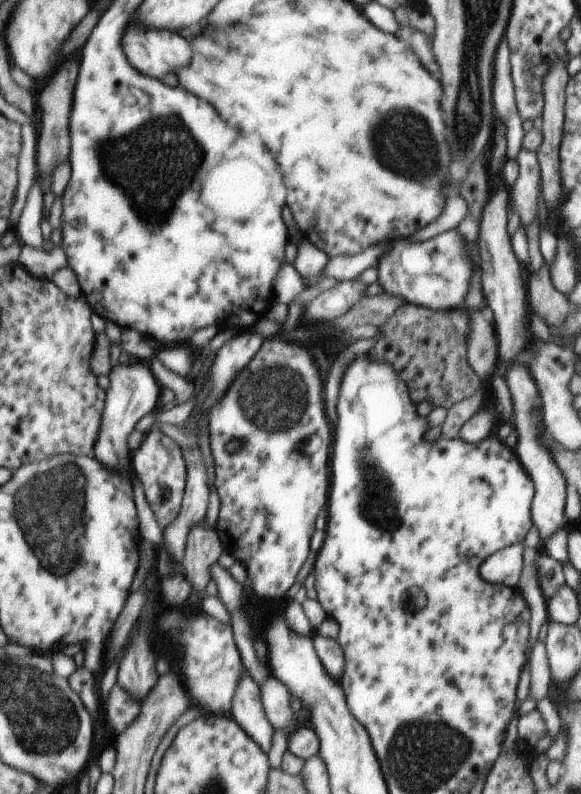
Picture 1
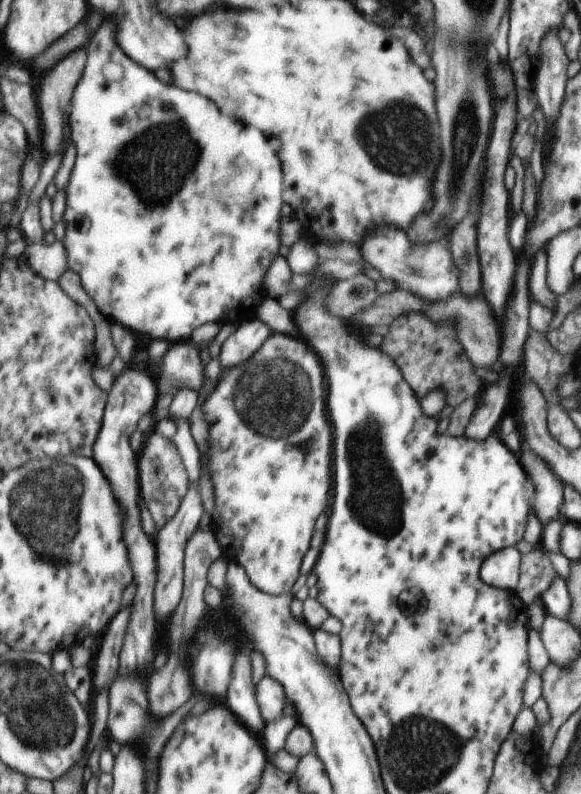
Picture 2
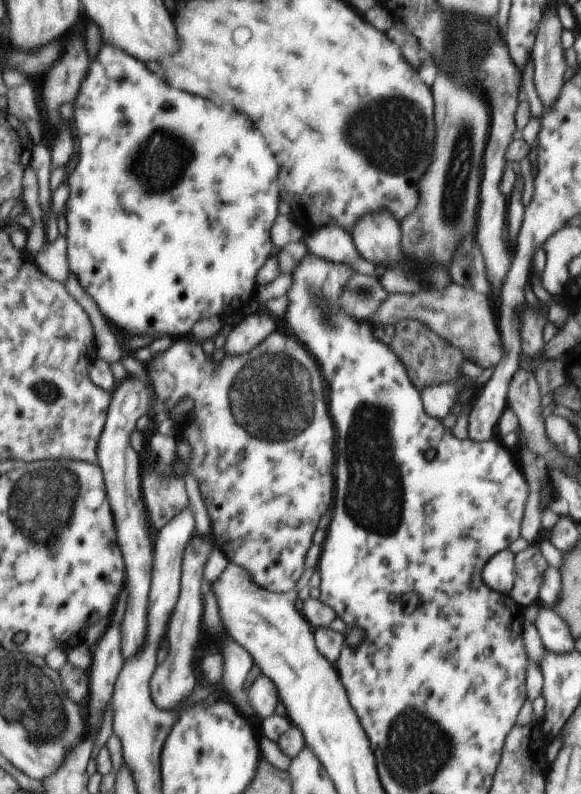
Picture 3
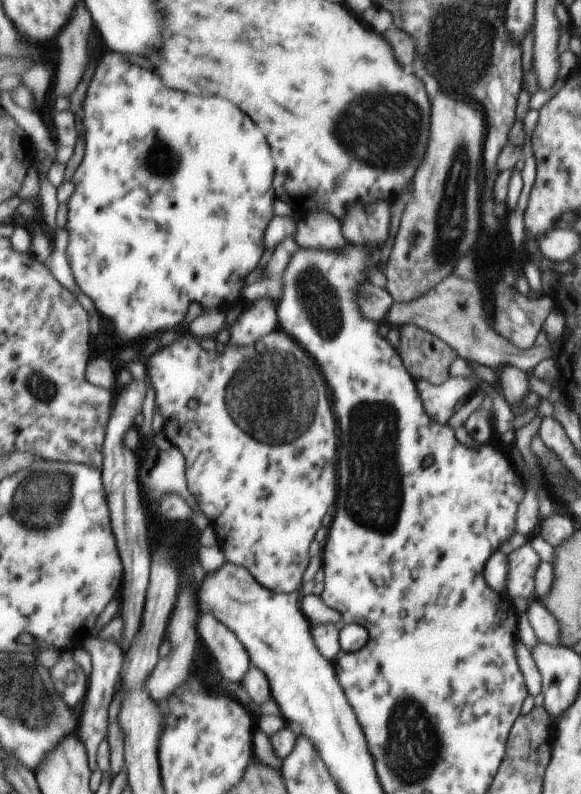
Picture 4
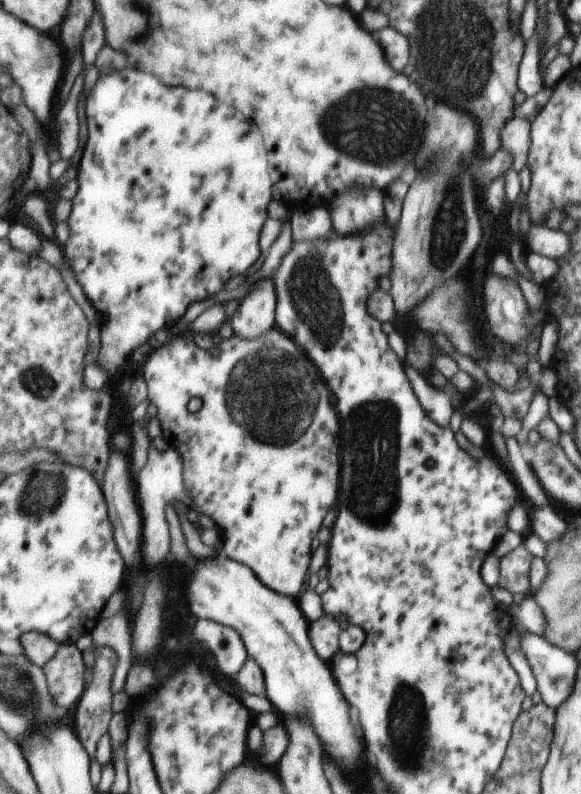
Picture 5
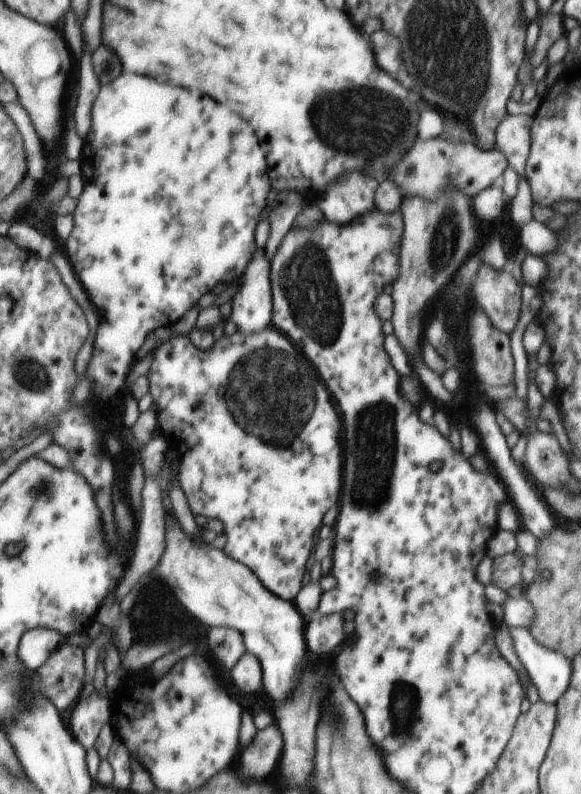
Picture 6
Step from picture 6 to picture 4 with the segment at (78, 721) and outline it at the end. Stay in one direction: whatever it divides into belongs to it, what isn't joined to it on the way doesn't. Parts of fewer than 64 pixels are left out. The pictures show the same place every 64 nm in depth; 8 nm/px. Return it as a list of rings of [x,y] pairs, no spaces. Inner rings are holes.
[[[91,637],[89,640],[86,640],[82,648],[89,650],[89,653],[93,656],[93,671],[88,679],[87,696],[85,696],[77,736],[85,746],[87,746],[90,761],[89,768],[93,771],[99,768],[98,750],[101,746],[101,742],[107,738],[109,706],[111,706],[111,702],[113,702],[113,698],[115,698],[115,686],[117,686],[117,680],[119,680],[121,670],[123,670],[125,654],[123,654],[123,650],[121,650],[119,644],[115,644],[115,642],[103,642],[103,640],[99,640],[99,644],[97,644],[97,638]]]

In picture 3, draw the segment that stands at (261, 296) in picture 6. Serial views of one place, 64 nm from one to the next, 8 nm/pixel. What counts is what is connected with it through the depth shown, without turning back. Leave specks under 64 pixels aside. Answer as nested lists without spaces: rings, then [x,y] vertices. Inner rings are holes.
[[[259,312],[259,314],[247,316],[231,332],[229,342],[227,342],[227,352],[229,354],[251,352],[261,340],[266,340],[267,336],[270,336],[278,328],[277,318],[267,314],[267,312]]]

